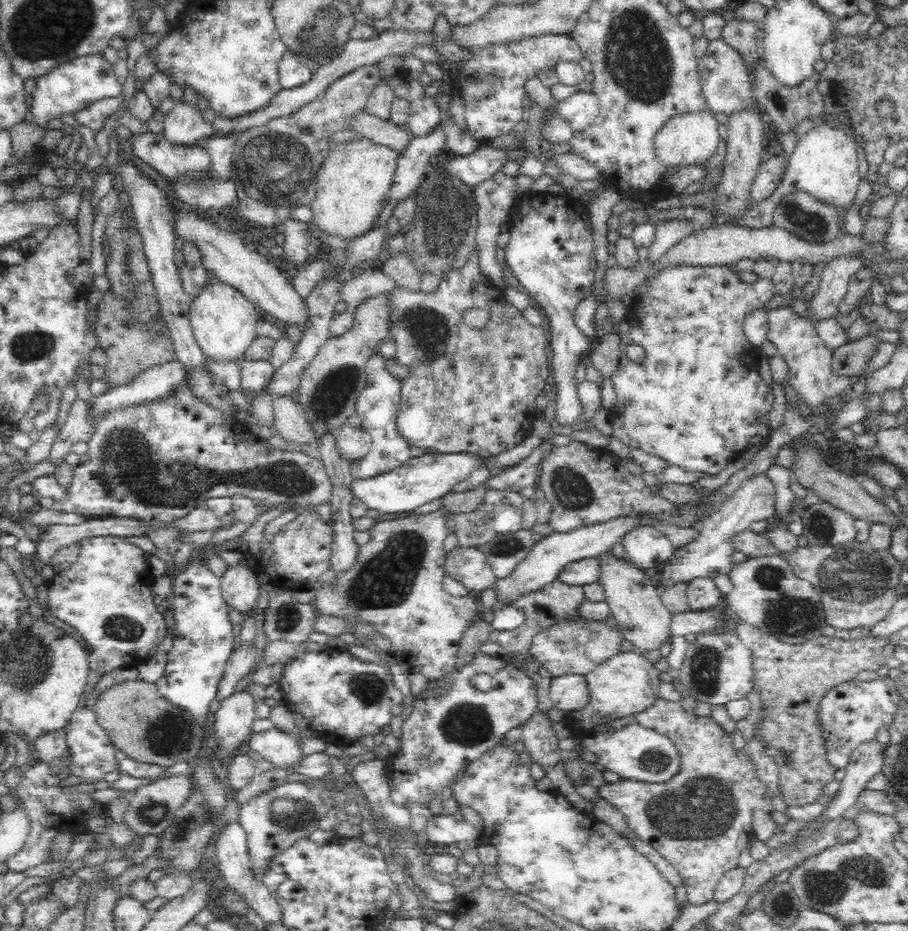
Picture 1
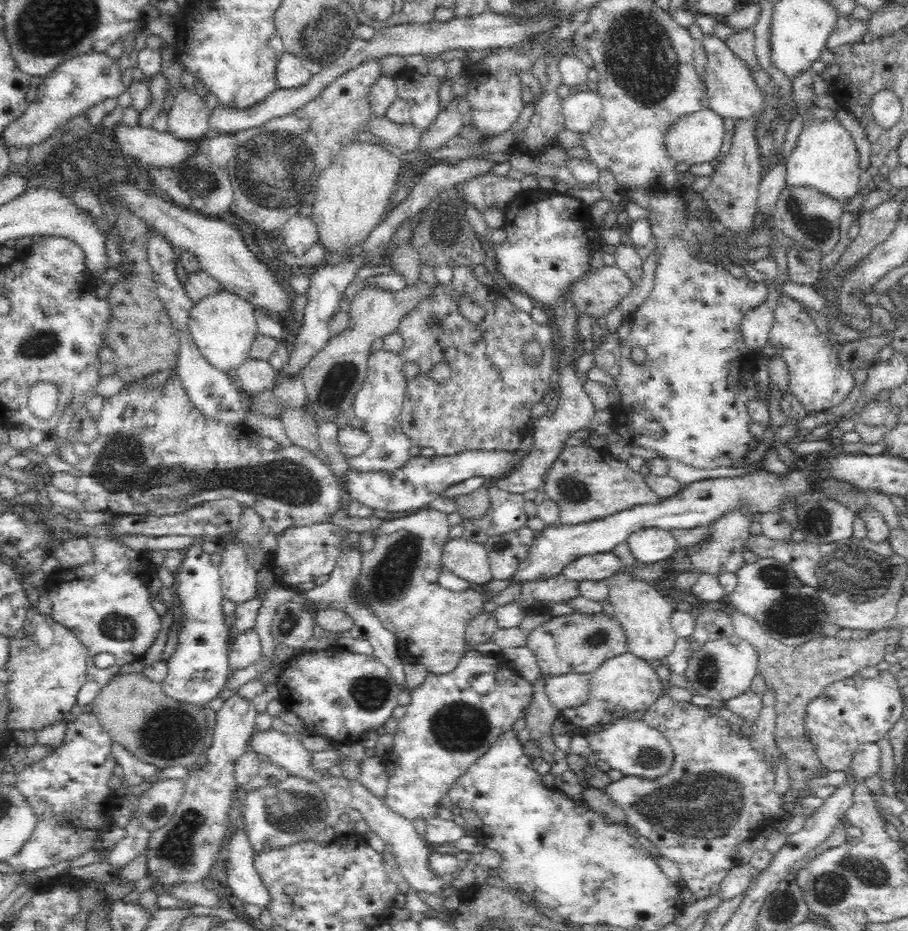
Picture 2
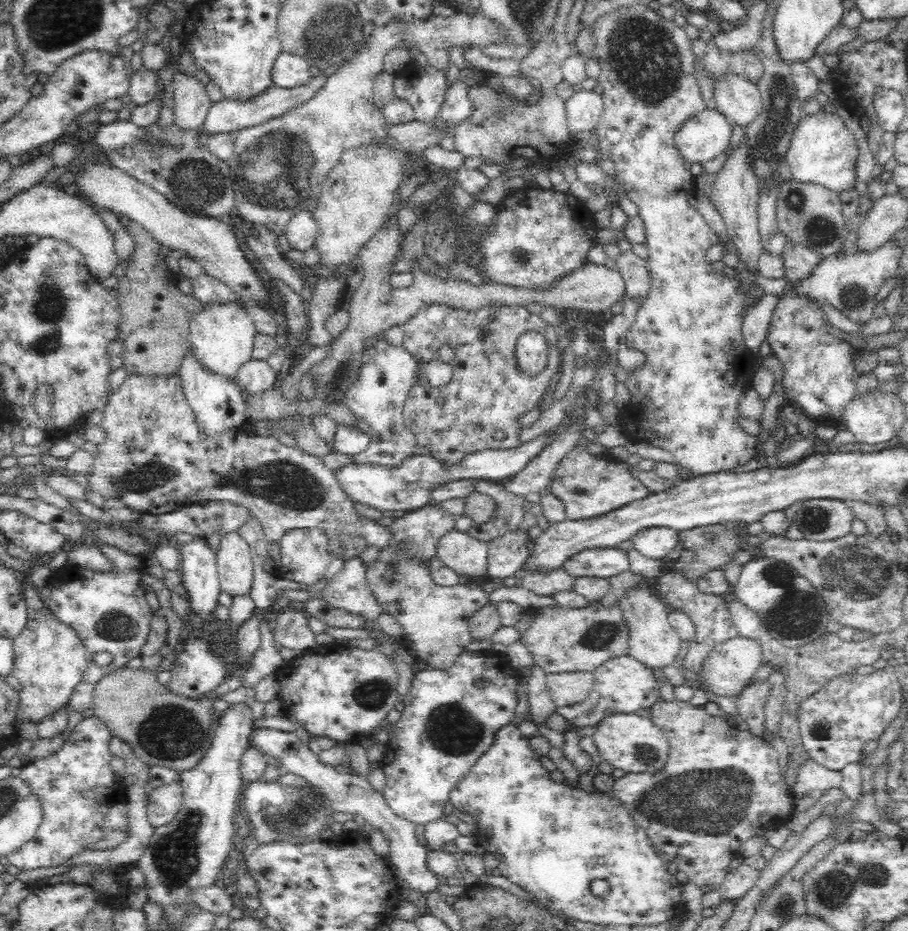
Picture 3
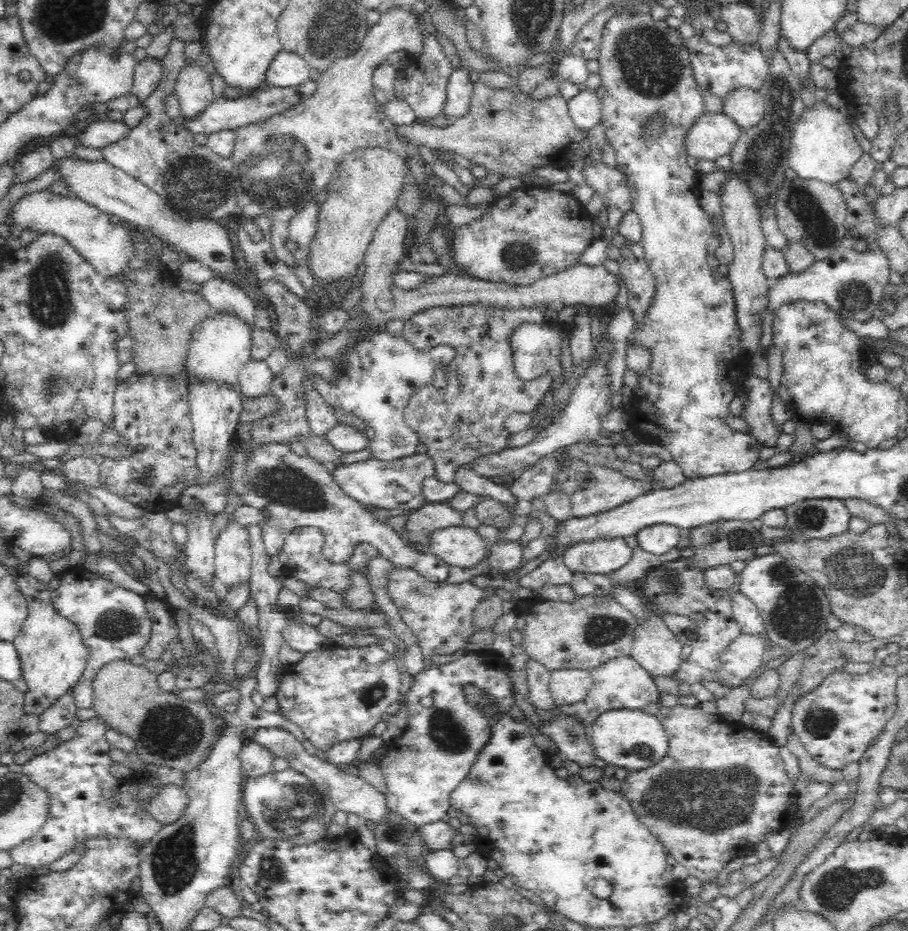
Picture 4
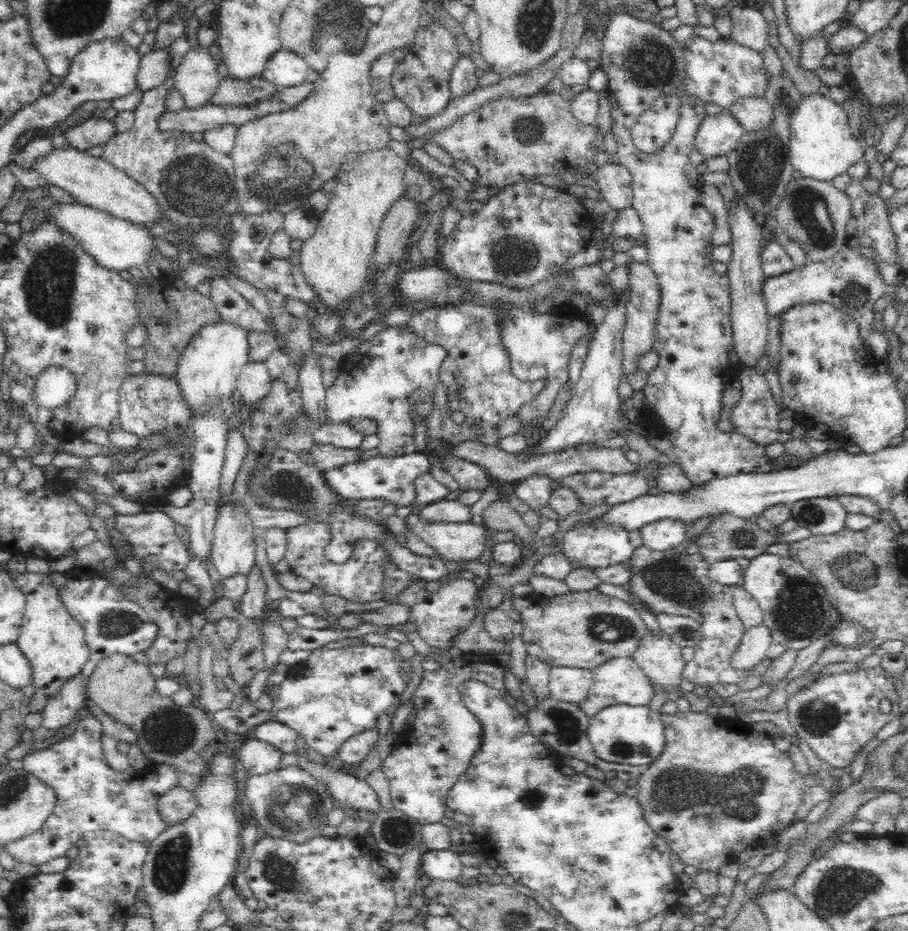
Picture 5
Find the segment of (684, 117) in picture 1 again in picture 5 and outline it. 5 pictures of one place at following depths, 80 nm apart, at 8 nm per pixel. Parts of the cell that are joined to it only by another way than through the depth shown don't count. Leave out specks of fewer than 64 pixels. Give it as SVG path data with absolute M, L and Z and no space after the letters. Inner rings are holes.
M729 111L706 115L699 124L695 146L707 156L724 156L738 146L744 130L738 119Z

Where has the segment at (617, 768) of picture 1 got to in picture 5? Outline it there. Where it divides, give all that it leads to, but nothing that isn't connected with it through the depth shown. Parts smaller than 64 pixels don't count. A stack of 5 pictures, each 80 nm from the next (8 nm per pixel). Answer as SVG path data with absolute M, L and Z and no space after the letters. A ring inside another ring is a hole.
M613 704L604 707L591 717L587 733L595 756L612 763L650 765L665 748L665 726L661 713L651 709L650 705L632 707L630 704Z

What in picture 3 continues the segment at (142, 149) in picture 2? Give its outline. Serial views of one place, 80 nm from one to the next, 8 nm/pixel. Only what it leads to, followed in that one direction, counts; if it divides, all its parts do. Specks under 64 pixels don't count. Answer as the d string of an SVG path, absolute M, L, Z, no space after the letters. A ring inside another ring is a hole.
M113 120L110 123L101 123L96 129L92 140L103 149L116 149L122 146L130 146L140 142L144 137L146 129L136 126L130 120Z

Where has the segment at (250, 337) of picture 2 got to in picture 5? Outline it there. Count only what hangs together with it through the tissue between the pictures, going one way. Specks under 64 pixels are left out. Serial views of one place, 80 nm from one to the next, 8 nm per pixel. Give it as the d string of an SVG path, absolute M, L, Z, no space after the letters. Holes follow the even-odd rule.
M226 321L206 324L194 334L173 375L178 379L178 388L185 397L187 408L193 414L192 419L196 416L204 418L208 412L220 412L218 408L224 404L223 400L231 398L237 389L239 374L249 362L247 335L248 332L244 328Z

